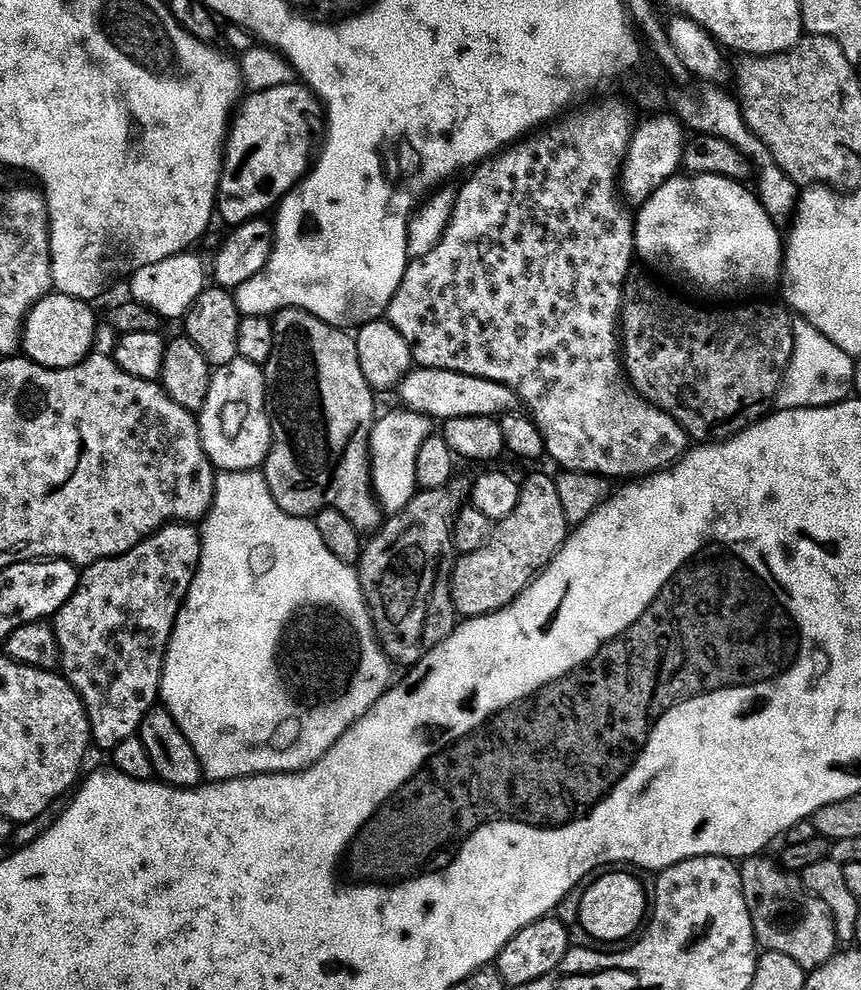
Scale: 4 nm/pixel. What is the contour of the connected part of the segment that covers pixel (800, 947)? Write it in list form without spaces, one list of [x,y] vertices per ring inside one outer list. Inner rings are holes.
[[[805,884],[782,894],[786,898],[770,898],[766,892],[746,896],[746,906],[756,931],[756,943],[761,949],[794,958],[794,962],[806,970],[818,969],[838,952],[834,918],[826,902],[822,902],[822,898],[813,894]]]

